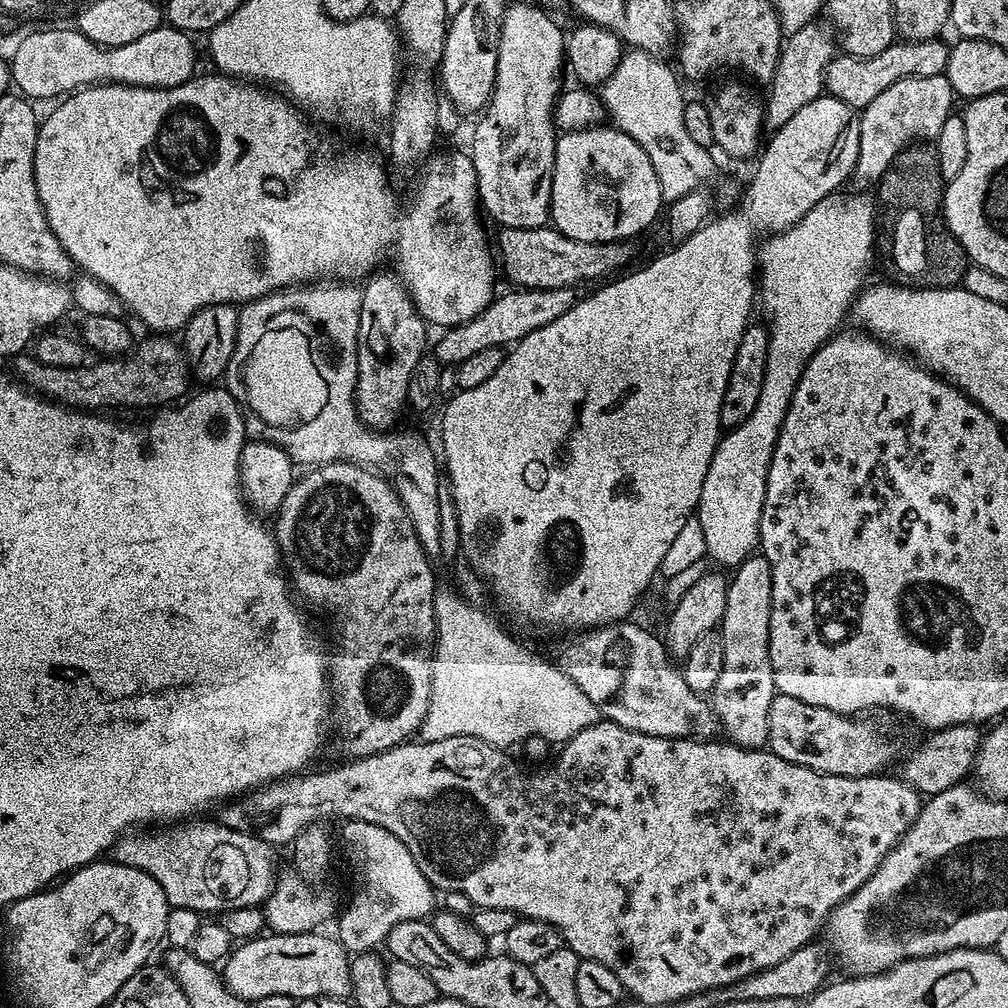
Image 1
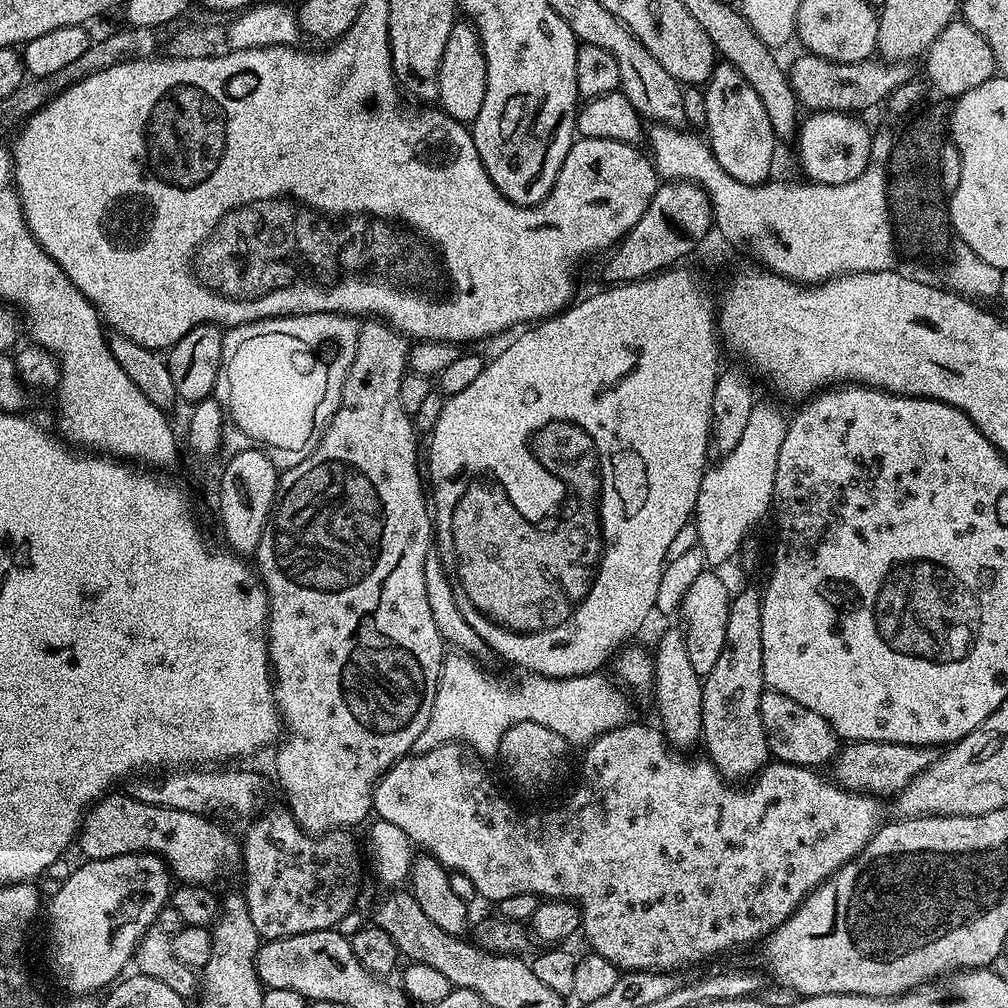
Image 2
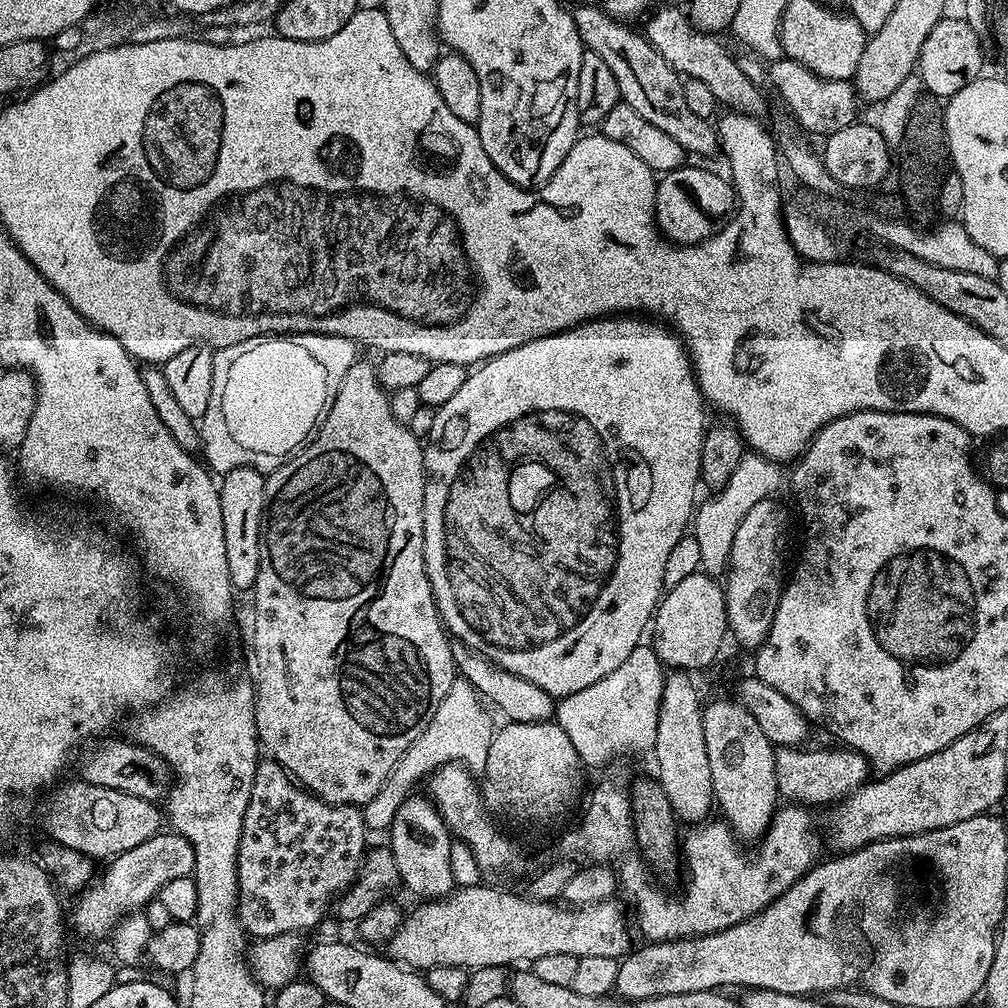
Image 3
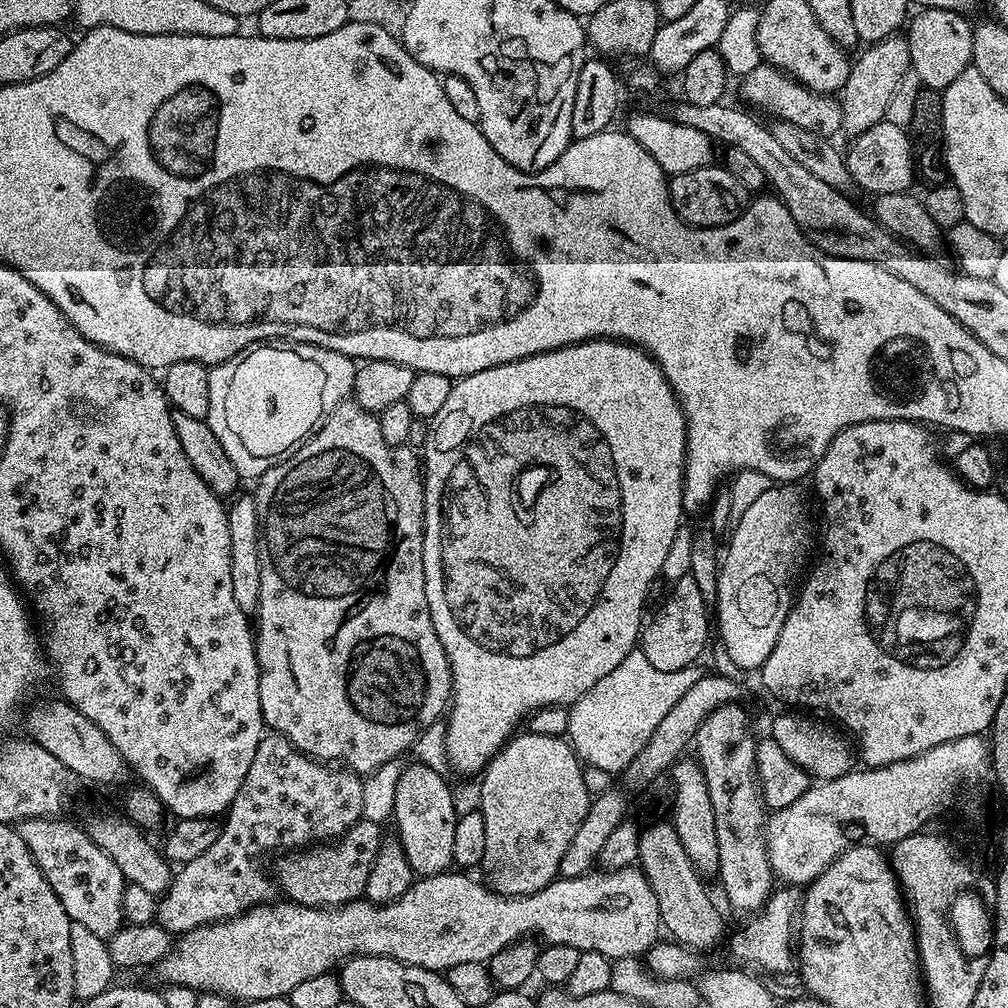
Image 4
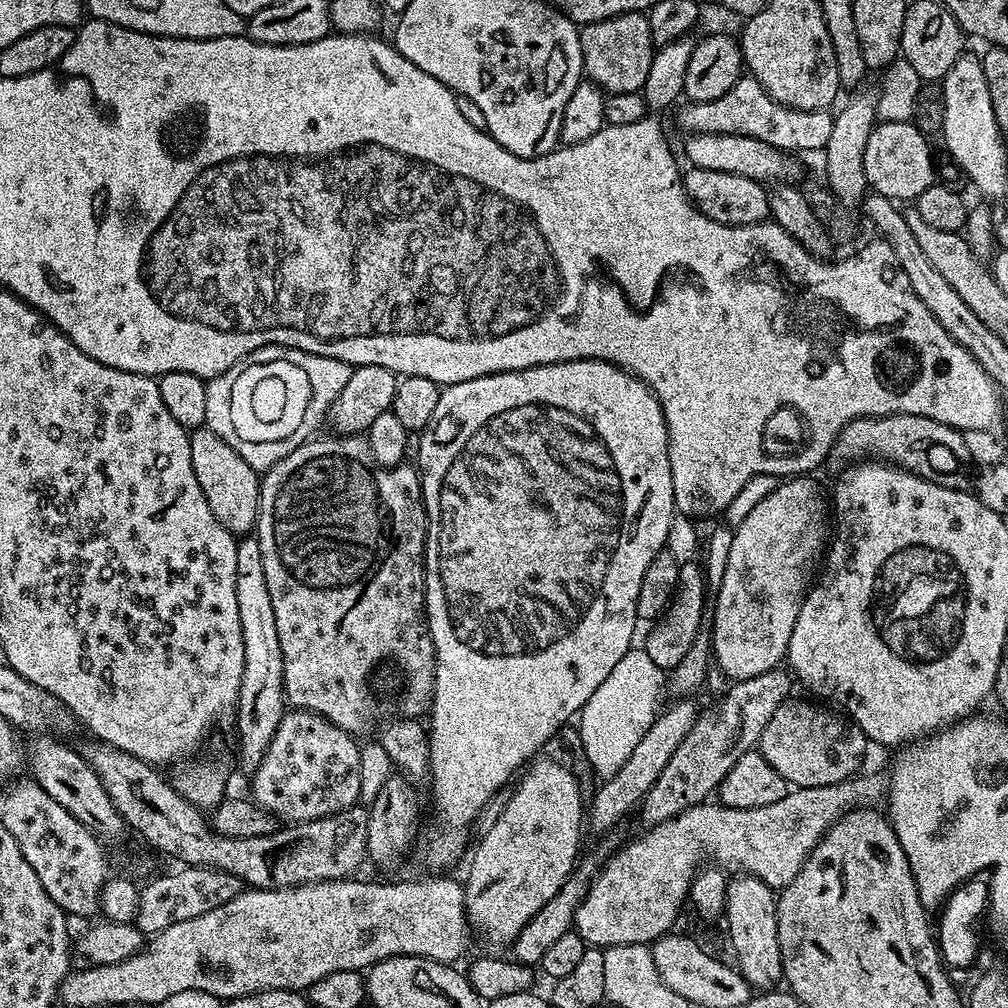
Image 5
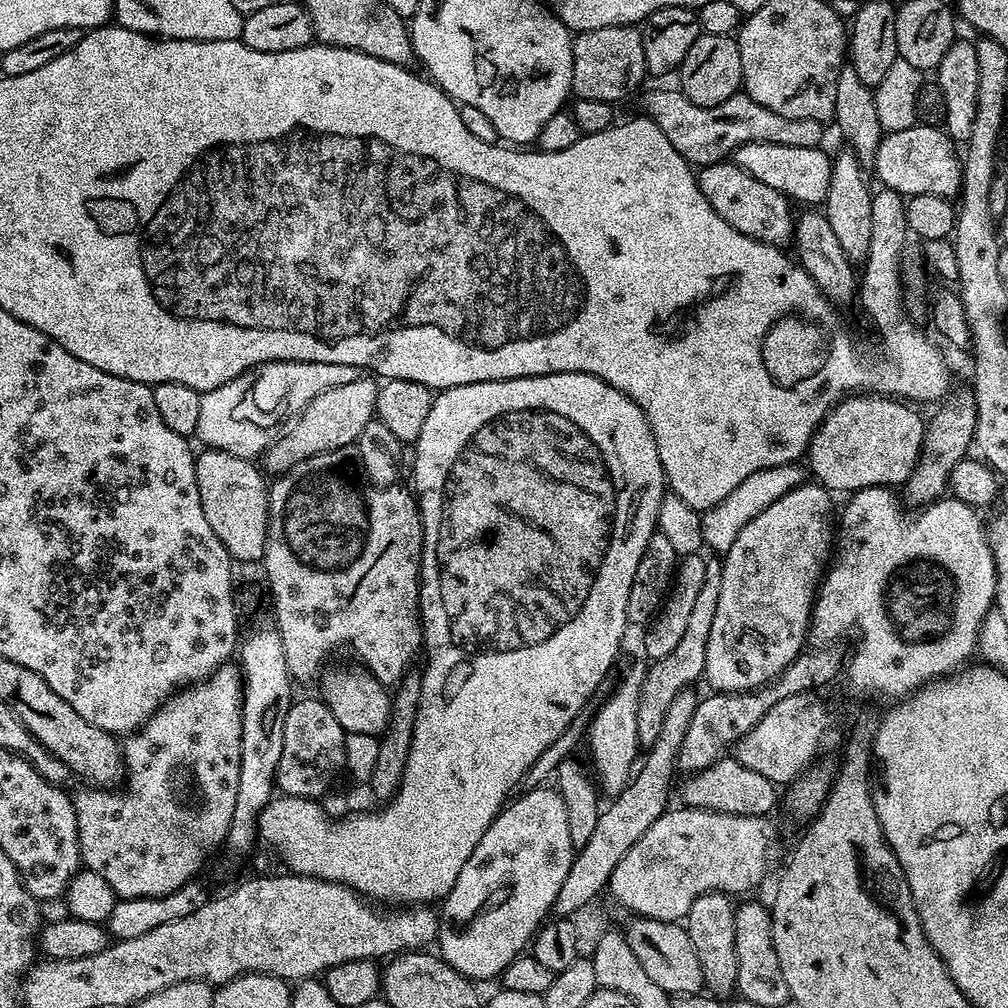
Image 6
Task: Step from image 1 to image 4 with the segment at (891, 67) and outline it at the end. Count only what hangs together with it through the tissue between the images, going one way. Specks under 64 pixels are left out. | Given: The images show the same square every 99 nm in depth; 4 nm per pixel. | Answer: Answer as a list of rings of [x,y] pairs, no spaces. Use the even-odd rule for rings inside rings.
[[[761,62],[754,66],[754,70],[750,70],[750,74],[746,74],[739,84],[741,94],[749,100],[747,103],[753,109],[761,108],[756,110],[765,117],[785,120],[794,126],[802,126],[802,130],[810,130],[814,134],[829,138],[835,137],[835,132],[839,133],[842,129],[842,106],[835,95],[810,90],[805,84],[798,83],[793,76],[787,76],[772,64]]]

